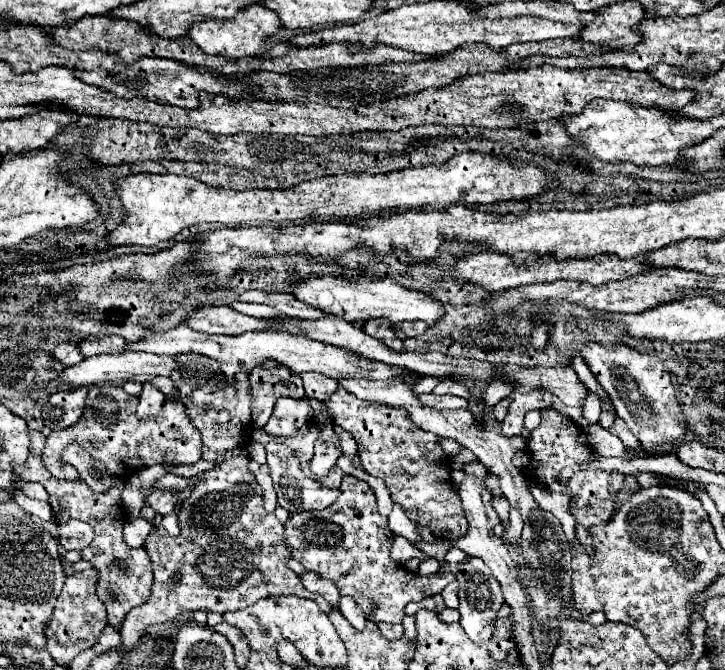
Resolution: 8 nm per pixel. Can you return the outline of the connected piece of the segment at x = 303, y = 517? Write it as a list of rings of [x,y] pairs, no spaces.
[[[346,475],[342,479],[342,493],[328,511],[304,511],[300,515],[290,515],[284,529],[284,539],[292,549],[294,559],[308,571],[334,581],[338,591],[352,597],[366,613],[366,619],[374,623],[402,623],[404,607],[410,601],[436,595],[456,579],[450,571],[422,579],[418,573],[392,563],[390,545],[394,543],[394,533],[388,527],[388,519],[378,513],[376,497],[368,483],[354,475]]]

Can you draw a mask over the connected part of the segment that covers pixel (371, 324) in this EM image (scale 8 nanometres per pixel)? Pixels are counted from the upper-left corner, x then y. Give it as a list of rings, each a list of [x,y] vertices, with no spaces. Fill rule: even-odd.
[[[370,319],[364,325],[364,333],[368,333],[370,337],[382,341],[384,345],[388,345],[394,351],[404,351],[404,345],[402,345],[400,339],[396,339],[394,329],[392,329],[392,323],[388,319]]]

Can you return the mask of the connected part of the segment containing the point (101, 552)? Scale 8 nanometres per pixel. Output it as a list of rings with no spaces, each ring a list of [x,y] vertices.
[[[30,431],[30,435],[32,435],[32,447],[30,447],[28,463],[24,467],[18,467],[16,471],[20,471],[22,481],[36,481],[46,487],[46,491],[50,493],[50,505],[54,509],[56,525],[62,525],[68,519],[80,519],[94,527],[94,533],[96,533],[94,541],[92,541],[92,545],[82,549],[82,559],[90,561],[100,571],[96,595],[106,605],[108,623],[114,629],[120,629],[128,611],[144,605],[150,599],[150,587],[152,587],[152,579],[154,579],[152,561],[148,559],[148,553],[144,551],[144,547],[132,549],[126,545],[126,541],[122,537],[122,529],[126,523],[126,509],[122,505],[120,493],[124,489],[124,483],[116,481],[114,487],[110,487],[106,493],[96,493],[80,479],[76,479],[76,481],[56,479],[54,475],[50,475],[50,471],[42,463],[42,449],[46,445],[46,437],[40,431]]]

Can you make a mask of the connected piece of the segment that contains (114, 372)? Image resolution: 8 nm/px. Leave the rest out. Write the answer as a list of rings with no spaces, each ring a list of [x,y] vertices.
[[[126,351],[122,355],[100,355],[100,357],[88,357],[82,363],[68,367],[62,371],[62,375],[58,375],[56,381],[48,383],[48,389],[54,391],[68,391],[76,389],[76,387],[90,387],[90,385],[100,385],[100,383],[114,383],[114,381],[128,381],[134,375],[148,375],[148,377],[170,377],[170,373],[176,369],[176,357],[166,357],[166,355],[152,355],[152,353],[144,353],[144,351]]]

